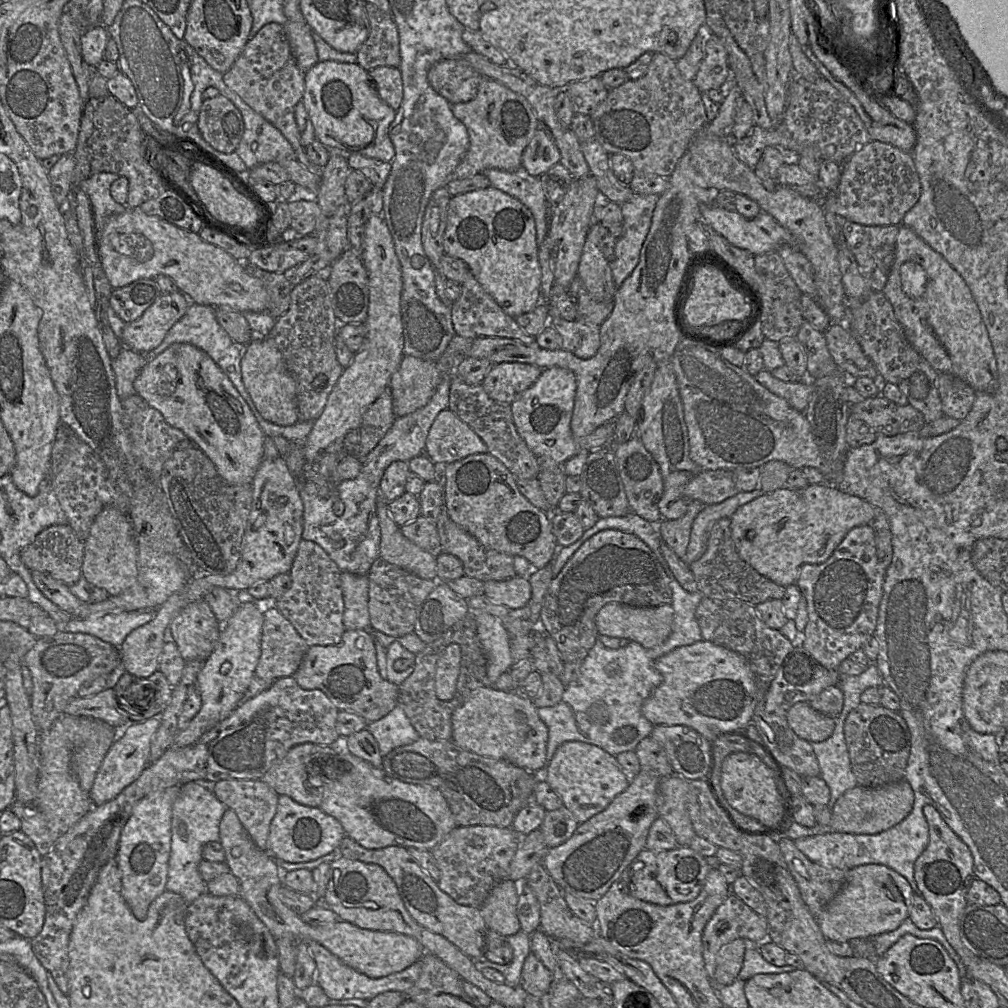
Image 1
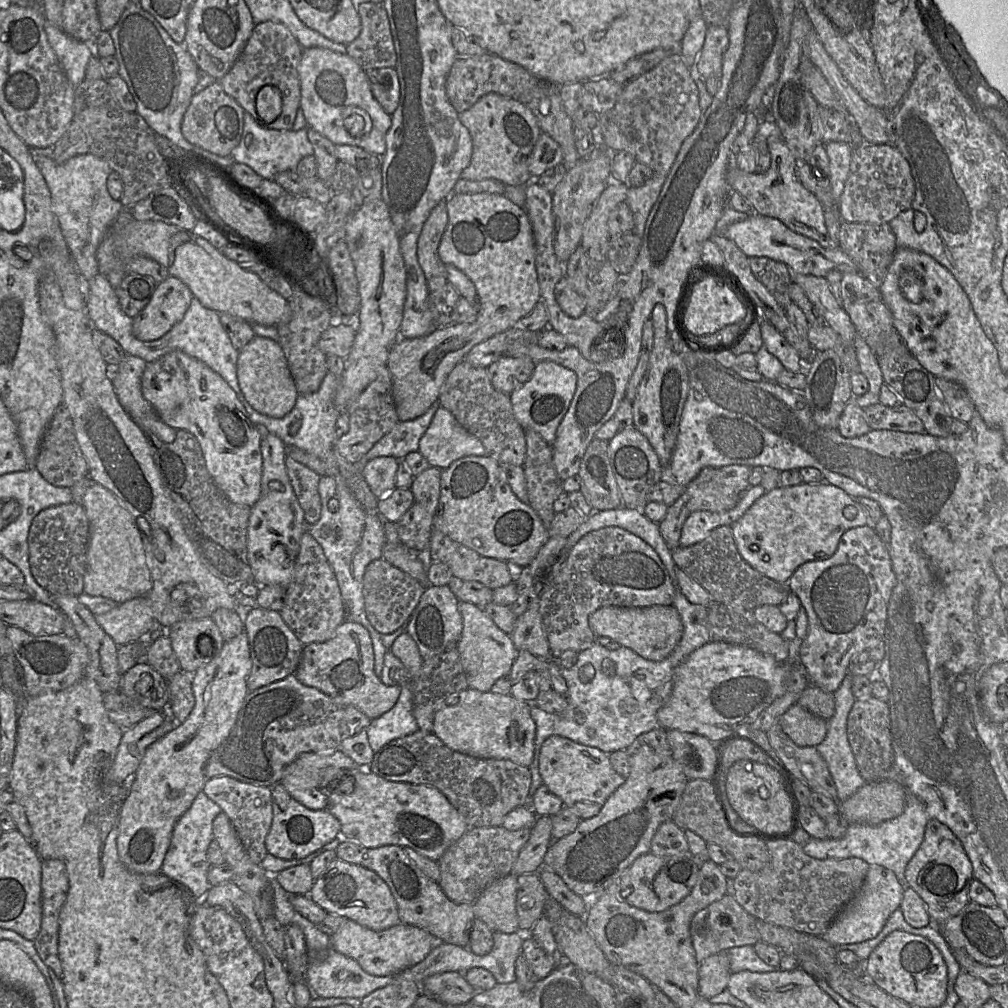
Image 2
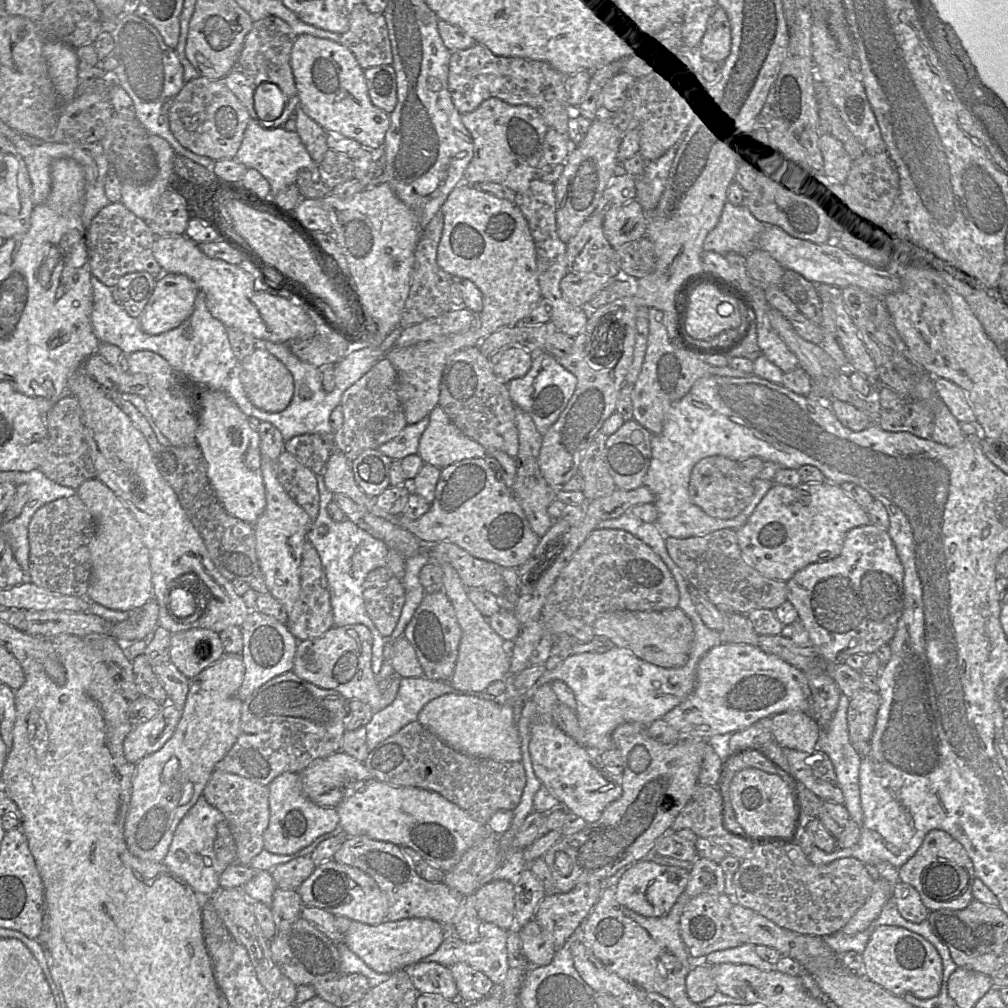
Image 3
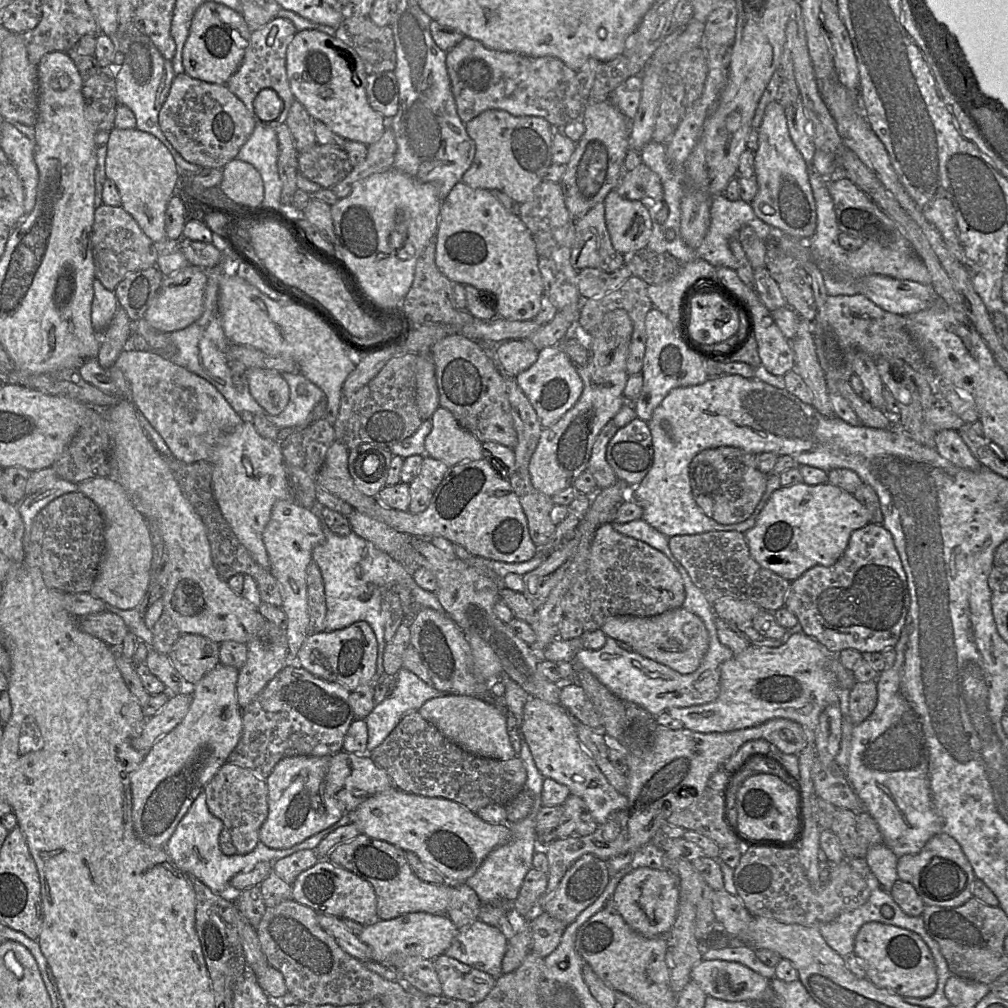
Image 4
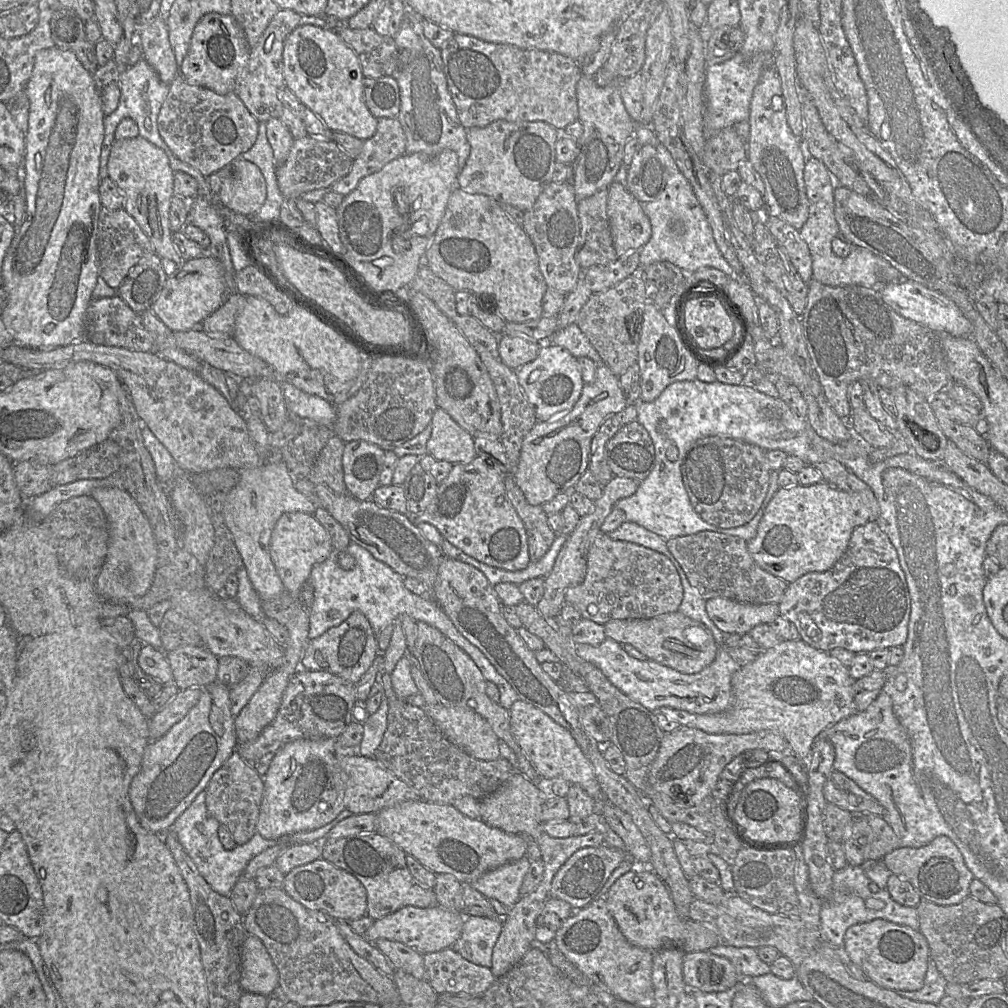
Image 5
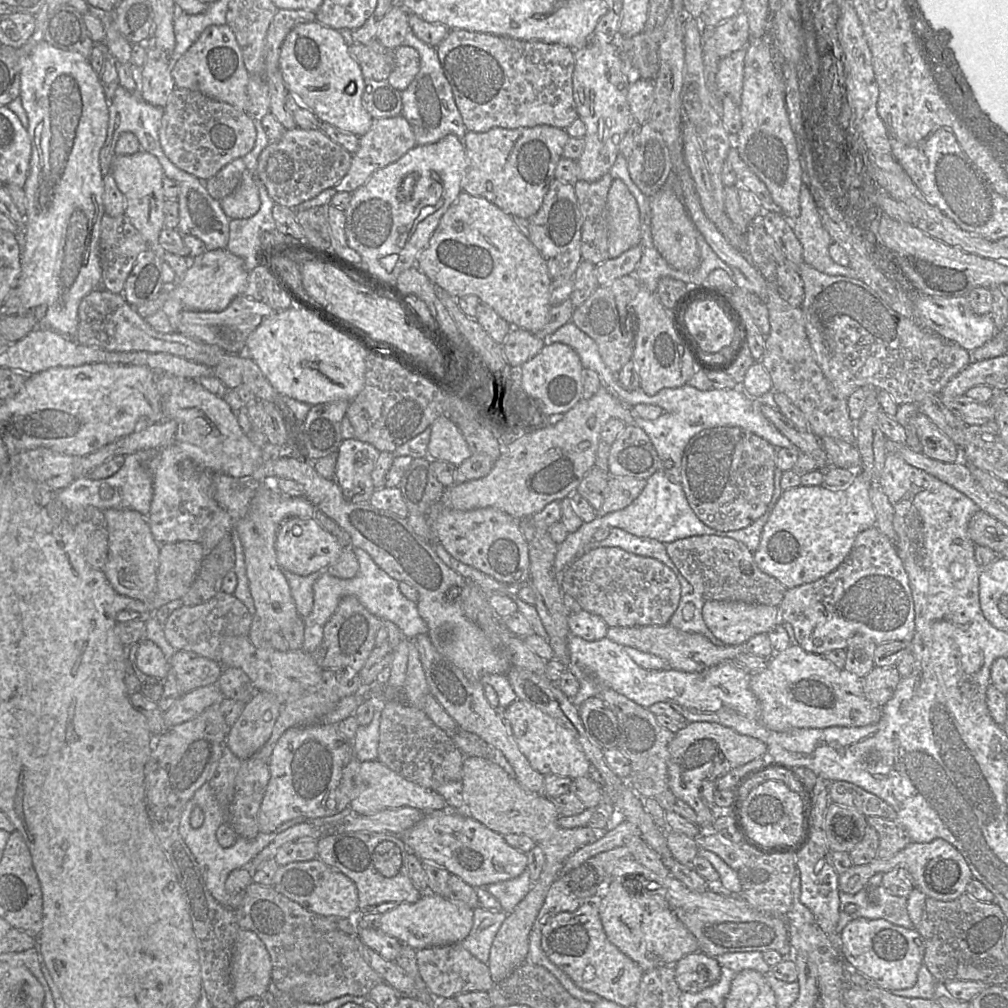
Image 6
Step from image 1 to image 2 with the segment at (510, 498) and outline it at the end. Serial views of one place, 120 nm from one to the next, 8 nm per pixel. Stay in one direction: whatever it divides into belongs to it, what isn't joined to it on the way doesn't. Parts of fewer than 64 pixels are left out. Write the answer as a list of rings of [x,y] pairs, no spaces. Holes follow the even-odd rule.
[[[486,455],[460,458],[442,470],[440,498],[432,524],[434,531],[444,533],[481,556],[513,562],[521,567],[525,567],[533,560],[550,537],[548,526],[543,524],[528,504],[521,502],[512,492],[500,464]]]

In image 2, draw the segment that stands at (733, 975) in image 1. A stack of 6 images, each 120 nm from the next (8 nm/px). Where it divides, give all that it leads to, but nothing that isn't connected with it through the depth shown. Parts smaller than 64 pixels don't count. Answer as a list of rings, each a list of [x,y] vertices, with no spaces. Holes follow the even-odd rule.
[[[722,950],[703,960],[698,971],[698,993],[706,999],[720,994],[727,988],[731,975],[727,950]]]

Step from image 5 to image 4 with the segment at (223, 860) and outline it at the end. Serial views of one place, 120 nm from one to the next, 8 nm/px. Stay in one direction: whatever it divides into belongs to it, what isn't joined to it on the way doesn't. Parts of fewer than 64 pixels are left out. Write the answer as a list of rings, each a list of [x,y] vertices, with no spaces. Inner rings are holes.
[[[202,790],[178,823],[173,834],[167,841],[165,849],[177,867],[187,876],[198,878],[213,892],[229,893],[231,891],[230,881],[237,873],[252,868],[261,861],[274,862],[299,850],[315,850],[319,842],[326,835],[351,821],[352,813],[346,812],[334,825],[287,849],[269,848],[263,842],[259,841],[256,847],[247,854],[236,853],[234,855],[226,855],[222,852],[219,844],[219,835],[224,828],[224,823],[210,812],[206,802],[206,794]]]

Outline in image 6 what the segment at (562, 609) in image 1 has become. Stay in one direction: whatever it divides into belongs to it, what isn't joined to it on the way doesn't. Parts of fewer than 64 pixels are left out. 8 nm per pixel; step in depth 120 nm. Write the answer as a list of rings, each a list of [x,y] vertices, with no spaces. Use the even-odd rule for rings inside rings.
[[[598,547],[586,551],[564,571],[556,573],[561,590],[572,596],[582,610],[600,616],[608,627],[666,625],[678,607],[681,586],[677,576],[659,560],[627,552],[619,547]]]

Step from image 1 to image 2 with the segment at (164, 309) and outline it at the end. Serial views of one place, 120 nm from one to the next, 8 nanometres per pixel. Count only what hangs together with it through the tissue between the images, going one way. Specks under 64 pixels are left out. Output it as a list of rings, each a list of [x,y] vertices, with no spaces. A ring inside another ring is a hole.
[[[169,275],[157,284],[147,305],[133,318],[133,335],[141,341],[161,338],[183,318],[192,298],[187,285]]]

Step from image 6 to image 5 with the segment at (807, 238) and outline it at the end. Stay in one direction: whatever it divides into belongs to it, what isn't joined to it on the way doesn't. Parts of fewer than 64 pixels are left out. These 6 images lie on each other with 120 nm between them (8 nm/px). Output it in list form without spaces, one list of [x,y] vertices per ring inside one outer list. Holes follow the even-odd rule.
[[[807,157],[804,181],[809,202],[809,217],[799,232],[810,250],[812,278],[828,286],[859,285],[867,288],[903,280],[901,274],[889,263],[864,248],[853,246],[847,257],[837,256],[832,250],[832,241],[840,234],[834,210],[836,182],[826,166],[814,157]]]

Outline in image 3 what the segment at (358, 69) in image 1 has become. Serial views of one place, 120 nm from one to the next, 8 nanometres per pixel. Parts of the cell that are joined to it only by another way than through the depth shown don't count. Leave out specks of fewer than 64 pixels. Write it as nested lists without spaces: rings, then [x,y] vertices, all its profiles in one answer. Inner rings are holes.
[[[302,34],[295,39],[290,63],[299,106],[310,118],[325,131],[352,138],[362,147],[378,149],[384,145],[390,126],[390,114],[372,103],[364,69],[347,47],[327,38]]]

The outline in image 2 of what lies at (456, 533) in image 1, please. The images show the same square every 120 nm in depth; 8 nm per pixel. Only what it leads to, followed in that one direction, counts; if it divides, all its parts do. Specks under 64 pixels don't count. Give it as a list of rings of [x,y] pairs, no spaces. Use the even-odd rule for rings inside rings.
[[[440,531],[432,533],[430,557],[448,565],[455,582],[477,581],[491,590],[512,582],[507,562],[481,556]]]

